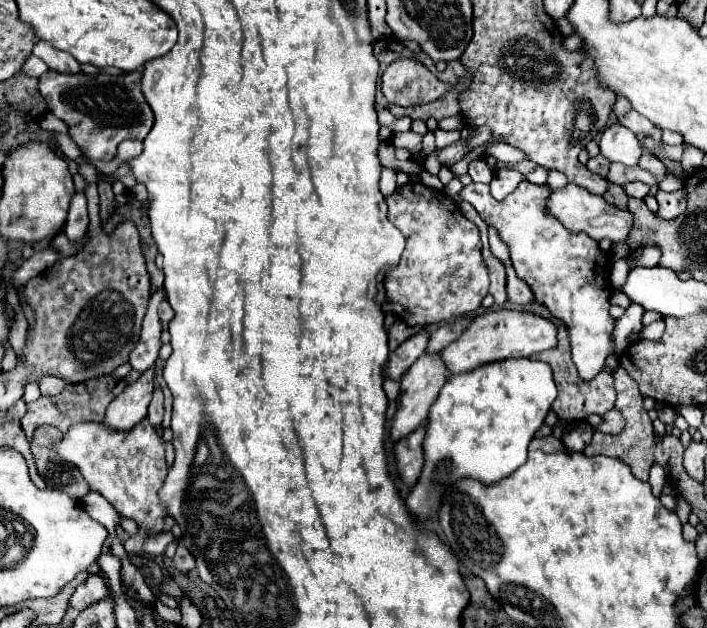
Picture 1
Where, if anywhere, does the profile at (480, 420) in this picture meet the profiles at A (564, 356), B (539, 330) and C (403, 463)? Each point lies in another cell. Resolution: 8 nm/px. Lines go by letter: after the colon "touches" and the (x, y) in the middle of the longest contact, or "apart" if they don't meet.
A: touches (552, 377)
B: touches (488, 363)
C: touches (424, 456)

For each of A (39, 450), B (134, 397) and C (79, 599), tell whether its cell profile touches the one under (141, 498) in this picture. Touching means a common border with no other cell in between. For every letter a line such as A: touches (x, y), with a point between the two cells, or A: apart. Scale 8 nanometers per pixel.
A: touches (70, 462)
B: touches (122, 430)
C: apart

